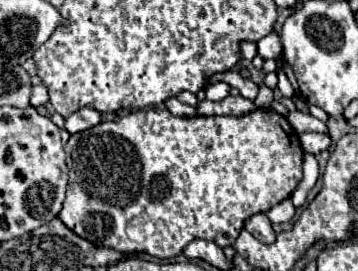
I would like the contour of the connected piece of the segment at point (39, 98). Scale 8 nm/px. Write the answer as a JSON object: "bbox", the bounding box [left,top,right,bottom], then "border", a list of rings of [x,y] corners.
{"bbox":[31,85,49,107],"border":[[[35,85],[33,87],[33,93],[31,93],[31,105],[33,107],[39,107],[39,105],[45,105],[47,101],[49,101],[47,87],[45,85]]]}

